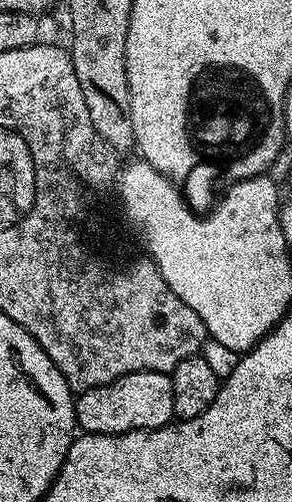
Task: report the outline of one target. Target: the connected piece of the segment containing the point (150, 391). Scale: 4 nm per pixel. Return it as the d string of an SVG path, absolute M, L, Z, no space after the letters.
M136 371L76 396L77 427L90 435L122 435L128 431L154 431L174 422L173 376L163 371Z

